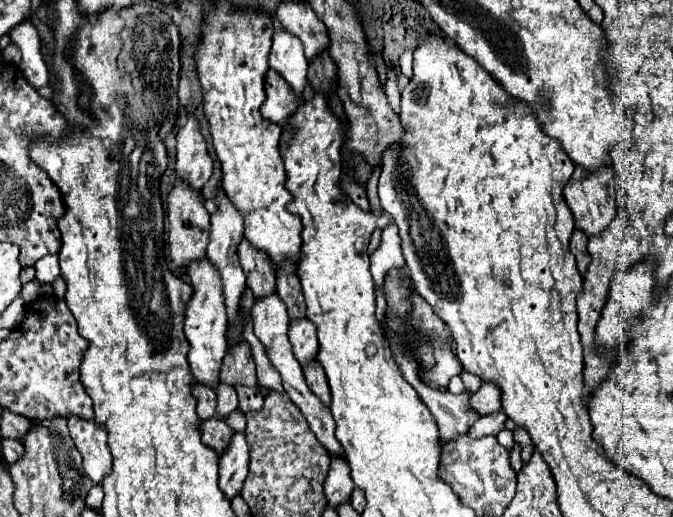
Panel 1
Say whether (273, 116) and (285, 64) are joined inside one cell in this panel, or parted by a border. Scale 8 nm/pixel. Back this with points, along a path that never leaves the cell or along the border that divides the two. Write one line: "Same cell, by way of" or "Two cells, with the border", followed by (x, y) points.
Two cells, with the border (269, 68), (278, 72), (286, 80), (294, 94), (300, 99), (300, 104)

